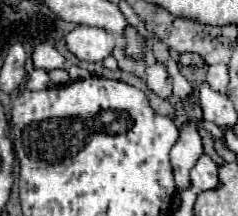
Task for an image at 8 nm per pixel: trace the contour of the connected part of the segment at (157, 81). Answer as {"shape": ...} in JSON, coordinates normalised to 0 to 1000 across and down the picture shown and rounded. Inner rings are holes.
{"shape":[[[639,287],[613,306],[613,398],[664,444],[664,454],[714,454],[723,444],[723,361],[697,333],[697,315],[664,287]]]}

